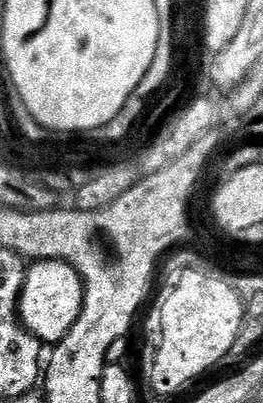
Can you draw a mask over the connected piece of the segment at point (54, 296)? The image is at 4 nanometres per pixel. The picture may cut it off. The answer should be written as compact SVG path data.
M43 259L34 262L26 270L17 314L21 316L21 324L41 340L42 344L55 345L63 337L67 337L75 321L79 321L84 300L85 286L75 268L63 261Z

